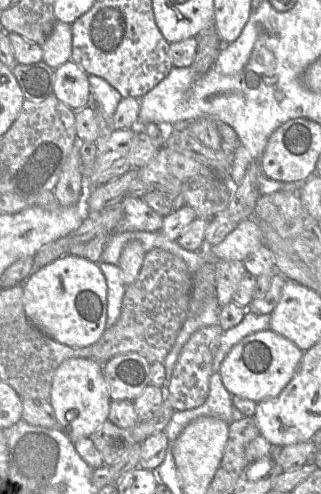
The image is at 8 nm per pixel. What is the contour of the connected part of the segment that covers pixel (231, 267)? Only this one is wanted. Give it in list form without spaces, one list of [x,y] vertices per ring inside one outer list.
[[[242,261],[215,263],[216,297],[221,308],[233,302],[233,295],[246,273],[247,270]]]

